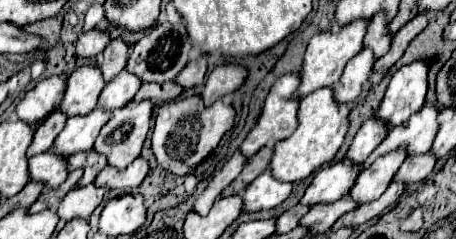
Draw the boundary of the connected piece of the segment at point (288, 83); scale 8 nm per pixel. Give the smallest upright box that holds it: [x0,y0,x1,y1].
[239,74,299,158]

